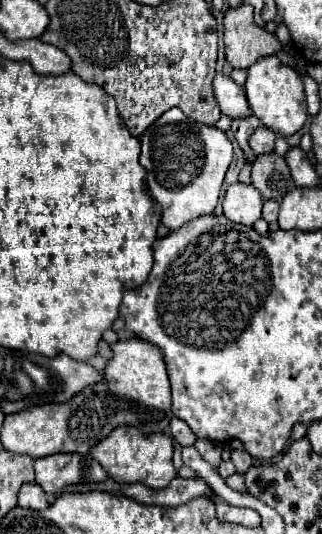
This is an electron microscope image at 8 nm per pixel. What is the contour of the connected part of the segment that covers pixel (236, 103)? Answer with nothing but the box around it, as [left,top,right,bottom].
[214,73,250,119]

